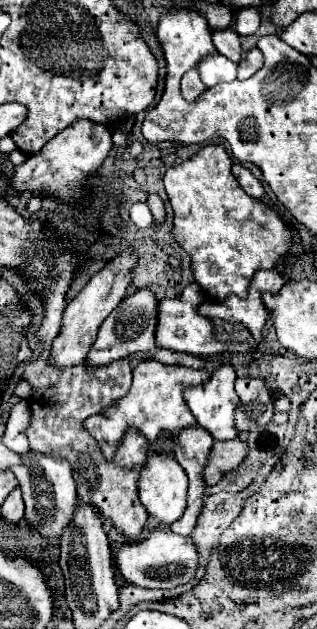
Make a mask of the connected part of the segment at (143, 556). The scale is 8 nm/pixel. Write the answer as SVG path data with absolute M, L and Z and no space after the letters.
M156 528L150 530L146 538L120 542L116 552L116 568L122 574L122 578L134 586L170 590L194 578L198 568L198 548L186 536Z

